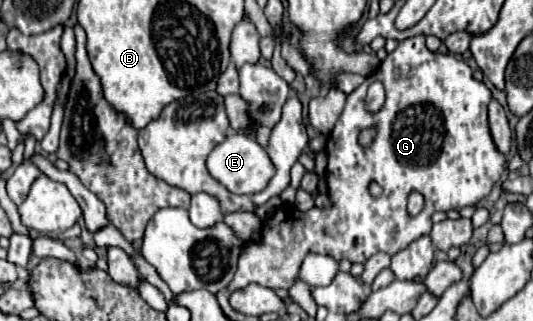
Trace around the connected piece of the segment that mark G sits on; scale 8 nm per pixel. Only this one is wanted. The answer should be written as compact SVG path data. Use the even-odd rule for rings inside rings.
M418 35L414 39L406 39L398 43L398 47L388 53L388 57L380 63L378 71L374 75L368 75L366 81L348 95L346 107L336 121L336 127L332 129L328 143L326 143L326 155L328 155L328 167L326 167L326 183L328 183L328 197L332 201L332 209L310 209L306 213L294 211L294 207L284 205L280 211L276 211L264 225L262 239L250 241L242 249L242 259L238 259L238 271L228 287L228 291L246 287L248 283L260 283L264 287L276 289L284 287L288 289L296 277L300 263L308 251L332 255L336 261L348 259L350 263L366 263L368 257L374 253L388 253L394 255L408 247L414 239L428 235L432 221L430 215L434 211L460 211L466 205L478 205L484 197L490 195L494 183L502 179L506 157L498 151L488 125L488 103L492 99L490 89L476 81L472 75L472 69L466 61L456 59L454 55L446 53L432 53L424 45L424 35ZM372 81L380 81L386 87L386 103L380 113L372 115L364 109L364 97L366 89ZM374 127L376 137L368 147L362 147L358 141L358 135L366 129ZM370 183L378 183L382 187L382 195L374 197L370 195L368 187ZM412 191L418 191L424 195L424 209L418 215L408 215L406 201Z

